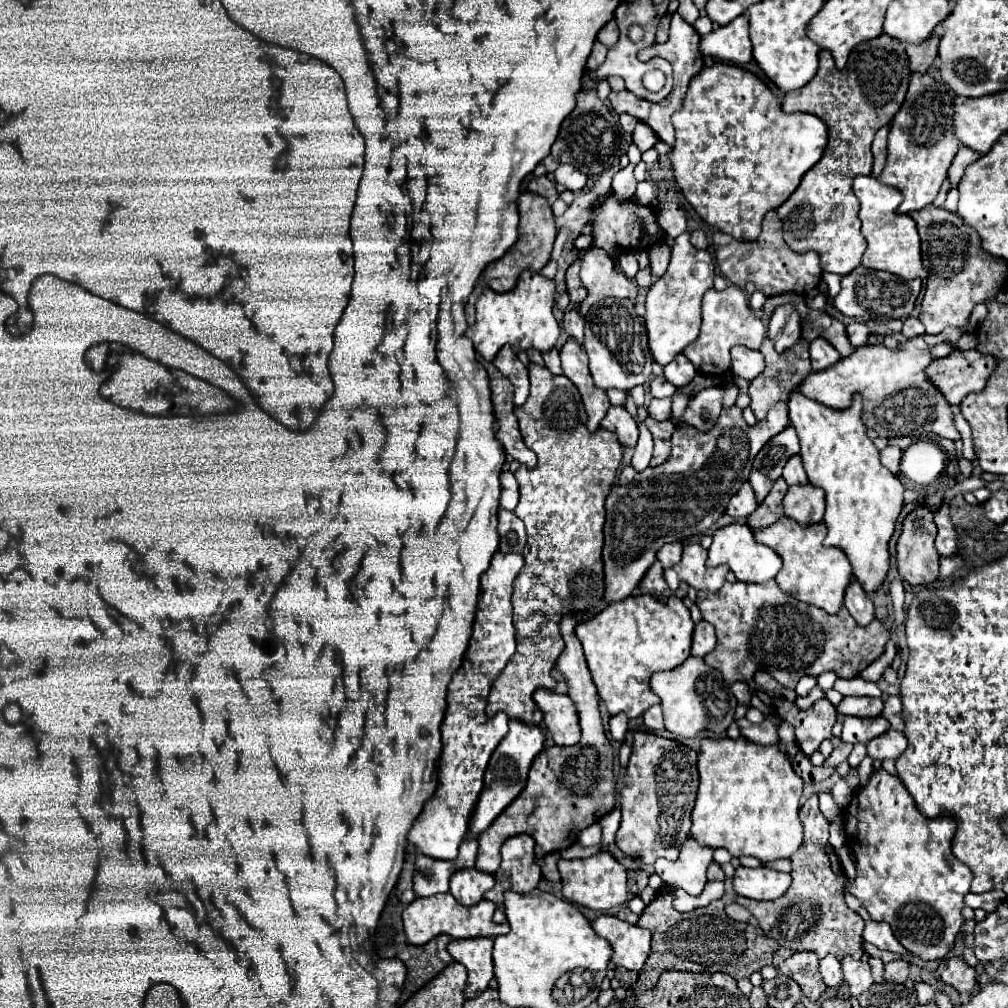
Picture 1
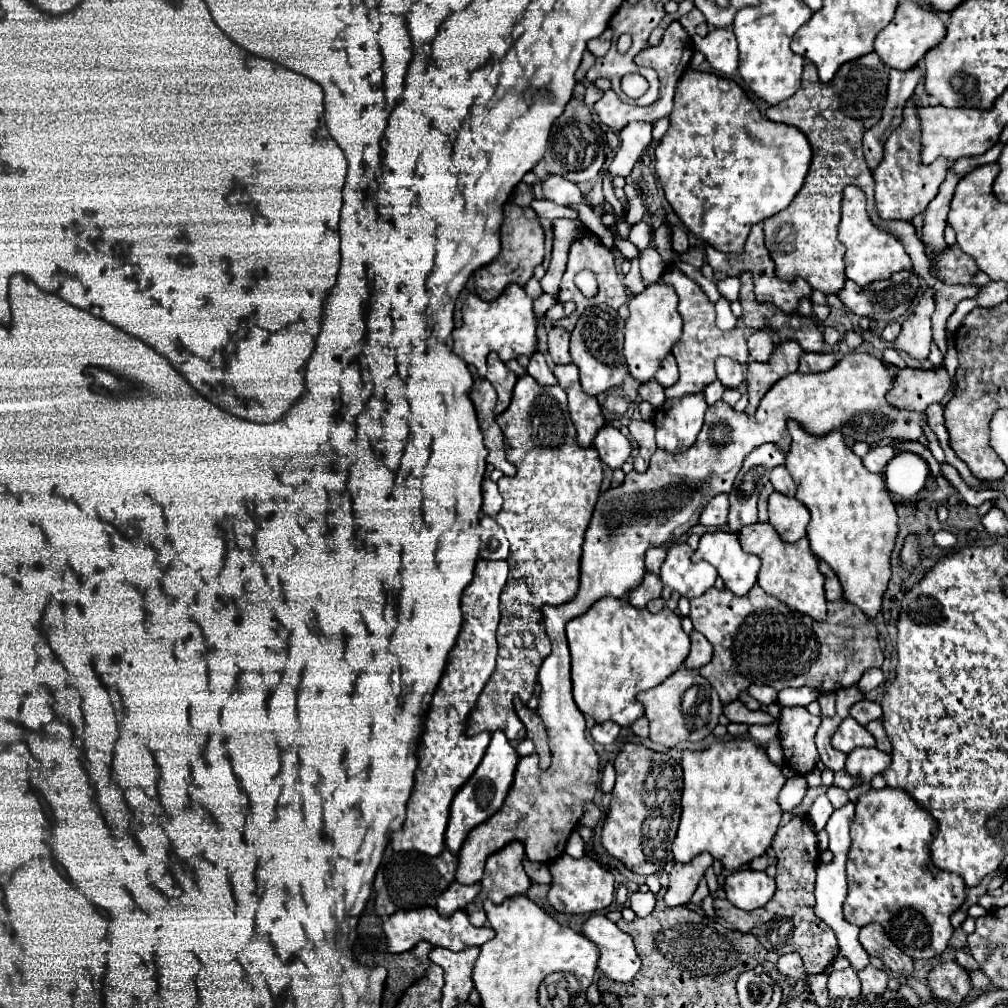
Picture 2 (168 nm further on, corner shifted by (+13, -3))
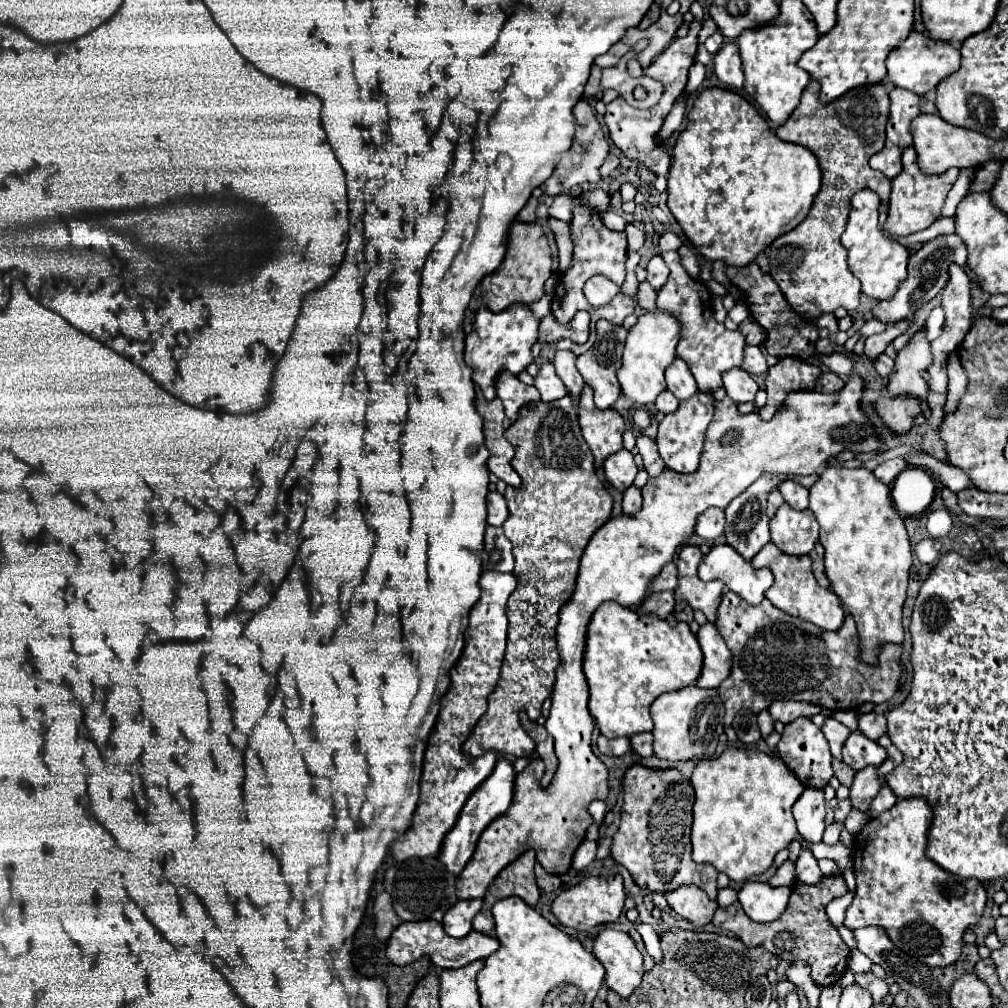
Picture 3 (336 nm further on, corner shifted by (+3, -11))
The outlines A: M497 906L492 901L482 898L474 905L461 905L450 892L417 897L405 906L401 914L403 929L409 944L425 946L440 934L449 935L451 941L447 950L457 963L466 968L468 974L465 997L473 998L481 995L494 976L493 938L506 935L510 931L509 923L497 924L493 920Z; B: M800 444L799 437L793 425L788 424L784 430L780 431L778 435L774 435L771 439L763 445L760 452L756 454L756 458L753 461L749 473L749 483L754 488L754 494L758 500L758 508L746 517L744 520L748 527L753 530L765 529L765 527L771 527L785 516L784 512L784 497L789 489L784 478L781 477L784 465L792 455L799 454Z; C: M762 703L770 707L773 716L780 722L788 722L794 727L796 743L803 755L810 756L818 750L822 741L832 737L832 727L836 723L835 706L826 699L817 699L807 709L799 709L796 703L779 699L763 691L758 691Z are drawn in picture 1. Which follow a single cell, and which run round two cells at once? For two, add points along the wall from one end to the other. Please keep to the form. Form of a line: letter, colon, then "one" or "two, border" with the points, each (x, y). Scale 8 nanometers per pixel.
A: two, border (451, 938), (478, 936), (489, 936), (492, 938)
B: two, border (780, 476), (773, 482), (768, 493), (759, 503)
C: one

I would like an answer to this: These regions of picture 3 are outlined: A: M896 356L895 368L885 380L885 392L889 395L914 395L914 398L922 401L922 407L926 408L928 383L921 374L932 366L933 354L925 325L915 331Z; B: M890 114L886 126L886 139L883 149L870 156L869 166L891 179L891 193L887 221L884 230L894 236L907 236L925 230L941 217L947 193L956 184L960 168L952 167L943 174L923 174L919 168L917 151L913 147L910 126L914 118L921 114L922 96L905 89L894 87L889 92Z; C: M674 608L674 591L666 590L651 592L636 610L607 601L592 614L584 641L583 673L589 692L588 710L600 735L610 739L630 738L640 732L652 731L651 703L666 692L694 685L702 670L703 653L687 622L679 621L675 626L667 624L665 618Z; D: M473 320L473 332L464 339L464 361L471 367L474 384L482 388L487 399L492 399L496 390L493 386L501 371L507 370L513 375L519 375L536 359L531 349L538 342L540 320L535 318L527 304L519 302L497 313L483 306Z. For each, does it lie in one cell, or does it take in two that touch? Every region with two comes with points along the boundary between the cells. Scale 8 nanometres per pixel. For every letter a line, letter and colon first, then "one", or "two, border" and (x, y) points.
A: one
B: two, border (911, 145), (902, 152), (900, 156), (900, 171), (891, 179)
C: two, border (635, 610), (641, 614), (652, 612), (664, 619)
D: one

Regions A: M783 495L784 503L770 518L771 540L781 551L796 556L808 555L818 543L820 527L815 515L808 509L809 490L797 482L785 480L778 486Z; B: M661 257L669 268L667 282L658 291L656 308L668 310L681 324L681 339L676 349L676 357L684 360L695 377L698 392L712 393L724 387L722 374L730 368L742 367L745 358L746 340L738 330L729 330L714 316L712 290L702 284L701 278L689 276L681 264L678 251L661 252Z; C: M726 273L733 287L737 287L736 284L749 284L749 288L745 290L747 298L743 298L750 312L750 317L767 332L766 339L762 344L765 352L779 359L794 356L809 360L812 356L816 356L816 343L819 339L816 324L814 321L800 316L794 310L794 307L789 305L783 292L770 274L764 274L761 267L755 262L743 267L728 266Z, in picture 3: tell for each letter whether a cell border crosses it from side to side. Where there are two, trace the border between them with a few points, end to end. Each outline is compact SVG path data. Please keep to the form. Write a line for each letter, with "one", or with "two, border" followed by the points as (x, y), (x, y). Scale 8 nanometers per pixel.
A: two, border (784, 503), (786, 502), (796, 509), (807, 509)
B: one
C: one

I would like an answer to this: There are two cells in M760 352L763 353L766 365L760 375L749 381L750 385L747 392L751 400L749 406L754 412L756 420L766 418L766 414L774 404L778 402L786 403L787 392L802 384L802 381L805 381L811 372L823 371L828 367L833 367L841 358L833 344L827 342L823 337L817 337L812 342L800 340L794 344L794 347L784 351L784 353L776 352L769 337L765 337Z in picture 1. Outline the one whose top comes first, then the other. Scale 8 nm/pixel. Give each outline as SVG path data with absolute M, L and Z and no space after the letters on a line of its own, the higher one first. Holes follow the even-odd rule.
M765 337L760 347L760 352L763 353L766 365L762 372L760 372L760 375L757 375L752 381L749 381L750 385L747 392L751 400L749 406L754 412L756 420L766 418L766 414L774 404L778 402L786 403L787 392L797 388L812 372L809 342L805 342L805 340L798 341L798 343L794 344L794 347L784 351L784 353L778 353L775 351L769 337Z
M817 337L809 342L809 356L812 372L823 371L840 361L841 356L833 344L823 337Z

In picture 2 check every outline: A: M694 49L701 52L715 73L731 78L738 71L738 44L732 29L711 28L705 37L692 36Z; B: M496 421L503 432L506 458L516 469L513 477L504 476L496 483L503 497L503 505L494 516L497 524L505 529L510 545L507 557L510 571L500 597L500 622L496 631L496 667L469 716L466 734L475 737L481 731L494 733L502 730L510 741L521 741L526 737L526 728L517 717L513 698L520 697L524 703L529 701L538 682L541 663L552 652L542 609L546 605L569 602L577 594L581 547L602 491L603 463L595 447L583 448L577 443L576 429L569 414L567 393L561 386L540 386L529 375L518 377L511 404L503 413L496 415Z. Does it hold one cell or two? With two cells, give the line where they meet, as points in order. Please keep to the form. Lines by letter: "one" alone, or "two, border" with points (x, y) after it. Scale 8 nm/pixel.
A: one
B: one

